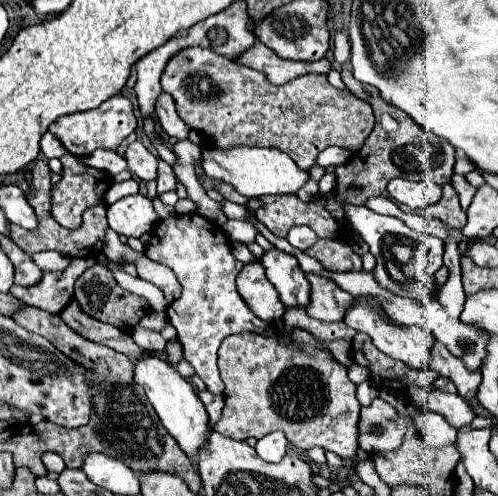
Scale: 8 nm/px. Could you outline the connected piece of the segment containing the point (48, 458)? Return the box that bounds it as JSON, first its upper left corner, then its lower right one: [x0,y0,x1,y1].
[43,453,63,473]

